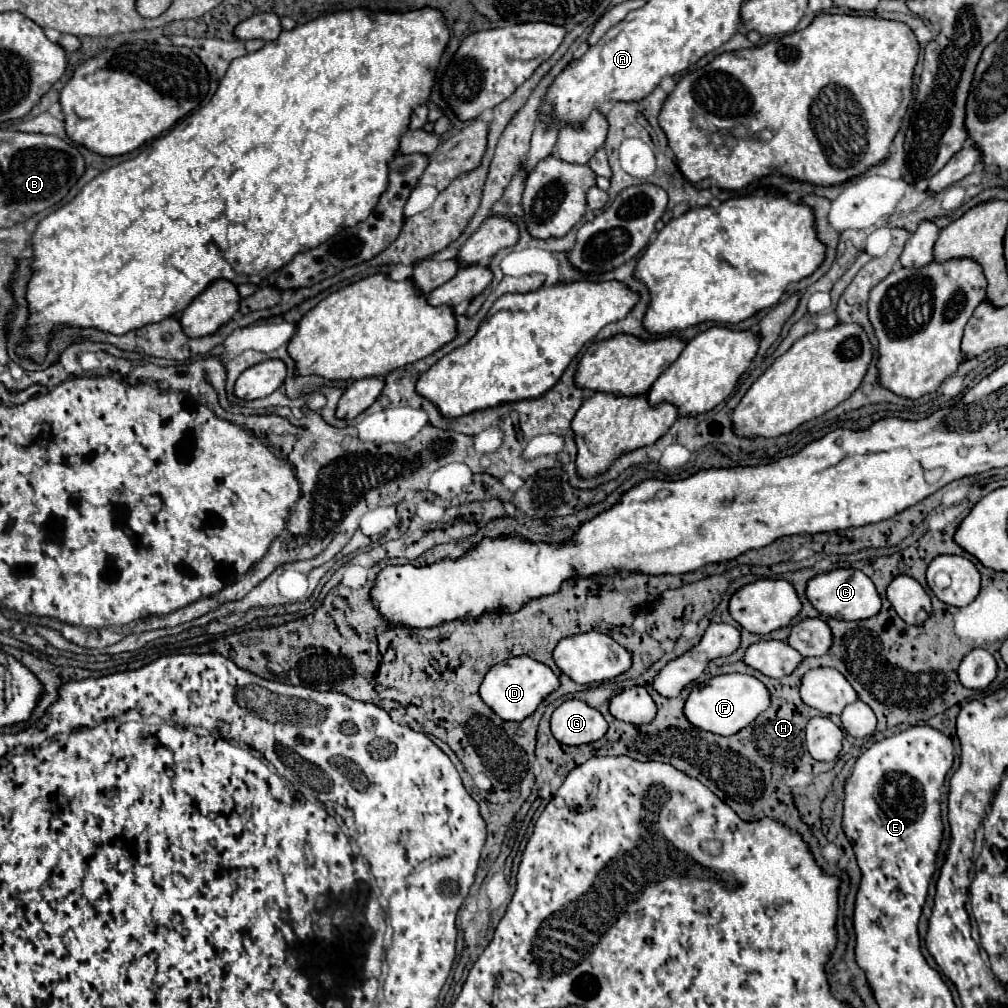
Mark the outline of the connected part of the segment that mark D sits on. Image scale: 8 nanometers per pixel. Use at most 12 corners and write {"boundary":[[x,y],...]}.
{"boundary":[[507,658],[479,696],[499,718],[521,722],[559,688],[549,666]]}

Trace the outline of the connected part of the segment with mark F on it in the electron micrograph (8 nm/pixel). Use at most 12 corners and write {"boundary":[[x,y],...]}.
{"boundary":[[723,674],[693,686],[683,714],[737,734],[771,704],[757,678]]}

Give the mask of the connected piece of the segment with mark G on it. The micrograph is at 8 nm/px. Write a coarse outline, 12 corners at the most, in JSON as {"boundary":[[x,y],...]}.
{"boundary":[[583,700],[551,716],[551,732],[567,746],[605,736],[607,722]]}

